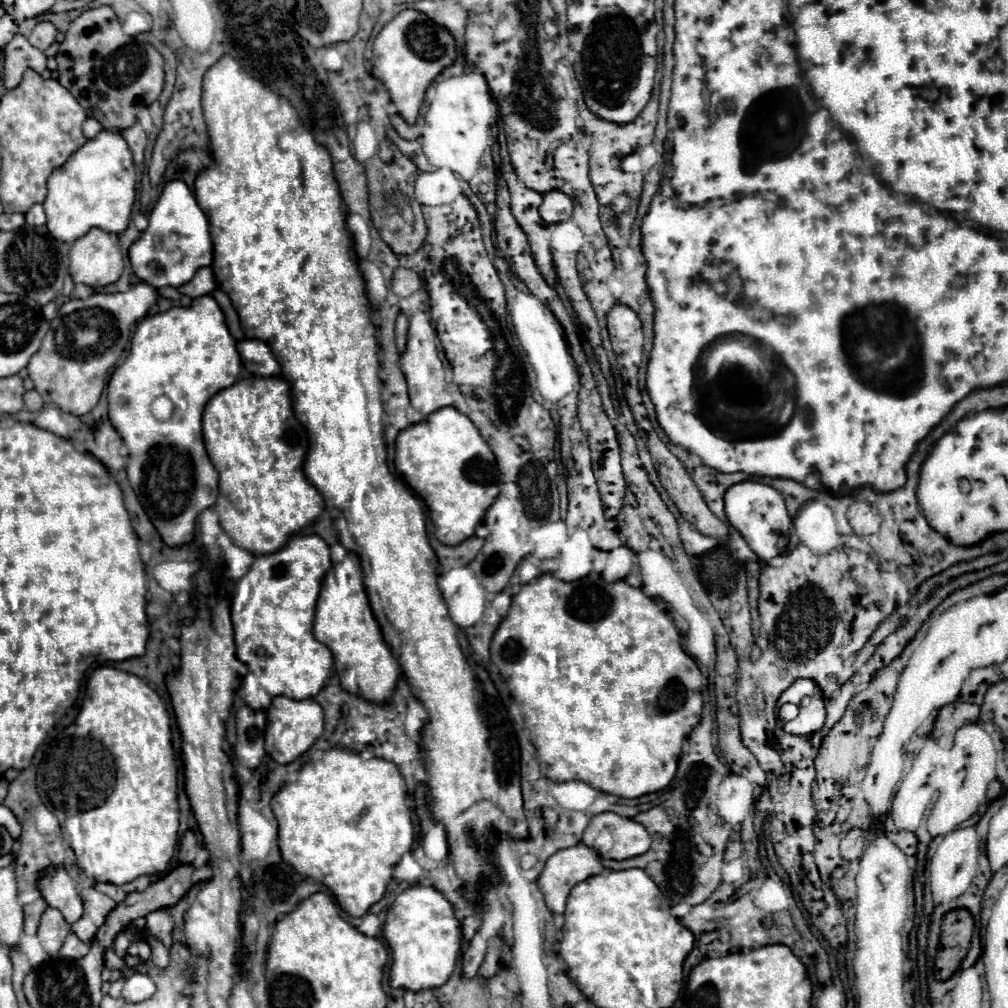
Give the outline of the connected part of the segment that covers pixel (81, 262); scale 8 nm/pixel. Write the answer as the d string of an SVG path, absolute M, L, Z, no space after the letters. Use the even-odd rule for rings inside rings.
M92 228L70 248L70 276L76 284L108 286L122 274L122 252L116 238Z

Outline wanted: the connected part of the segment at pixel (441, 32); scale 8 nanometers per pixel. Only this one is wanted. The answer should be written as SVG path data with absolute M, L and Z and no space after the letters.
M402 10L394 20L390 20L372 44L374 52L374 76L382 80L384 88L390 92L390 98L398 114L414 124L418 110L424 98L428 84L438 76L440 70L450 66L456 58L456 44L448 30L434 24L426 14L418 10Z

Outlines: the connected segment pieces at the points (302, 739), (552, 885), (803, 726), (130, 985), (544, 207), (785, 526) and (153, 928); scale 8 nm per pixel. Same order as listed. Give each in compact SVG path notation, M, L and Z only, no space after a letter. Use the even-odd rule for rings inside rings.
M276 696L266 710L268 724L266 724L266 752L276 760L278 764L290 764L300 754L304 754L322 734L324 730L324 714L322 706L314 700L292 700L286 696Z
M584 844L558 850L546 860L546 866L538 878L538 888L544 894L546 906L552 912L562 914L570 890L578 882L596 876L602 870L604 866L600 864L598 854Z
M796 680L778 700L778 706L782 704L796 704L800 714L792 720L782 724L784 732L794 736L810 736L818 732L824 726L826 710L824 710L824 698L820 688L812 680Z
M134 972L126 978L126 984L122 988L122 998L126 1002L144 1002L156 992L156 986L148 974Z
M560 190L546 192L544 202L540 204L540 216L546 222L564 222L572 216L572 200Z
M760 482L734 484L728 488L728 492L724 496L724 504L726 504L724 510L726 510L728 522L744 536L744 540L758 554L760 560L768 562L768 560L776 558L782 552L782 548L788 544L792 518L786 512L784 498L774 488L760 484Z
M156 910L152 914L146 916L146 934L154 934L158 936L166 948L170 948L172 944L172 938L170 938L170 932L172 932L172 926L174 926L174 920L166 914L166 910Z

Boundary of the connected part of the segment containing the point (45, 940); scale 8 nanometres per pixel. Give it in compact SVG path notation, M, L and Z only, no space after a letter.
M46 908L44 916L40 920L40 928L38 928L38 940L44 946L44 950L50 956L56 956L64 938L70 932L70 924L64 920L64 916L56 910L56 908Z

